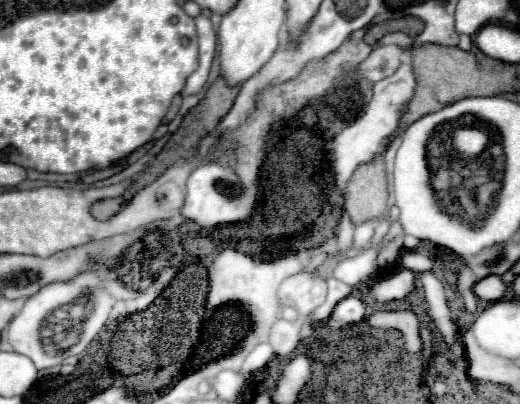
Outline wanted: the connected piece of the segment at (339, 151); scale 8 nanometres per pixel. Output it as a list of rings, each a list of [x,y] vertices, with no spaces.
[[[404,61],[390,77],[378,81],[372,89],[372,99],[364,109],[364,115],[356,117],[342,133],[338,133],[330,143],[328,143],[328,157],[330,157],[330,165],[334,169],[336,175],[336,185],[340,189],[344,189],[344,185],[348,183],[348,179],[352,177],[352,173],[364,165],[374,161],[380,153],[382,153],[382,141],[392,137],[394,131],[400,125],[400,119],[404,117],[404,113],[408,111],[408,103],[414,97],[414,89],[416,89],[416,77],[414,77],[414,67],[410,61]]]

